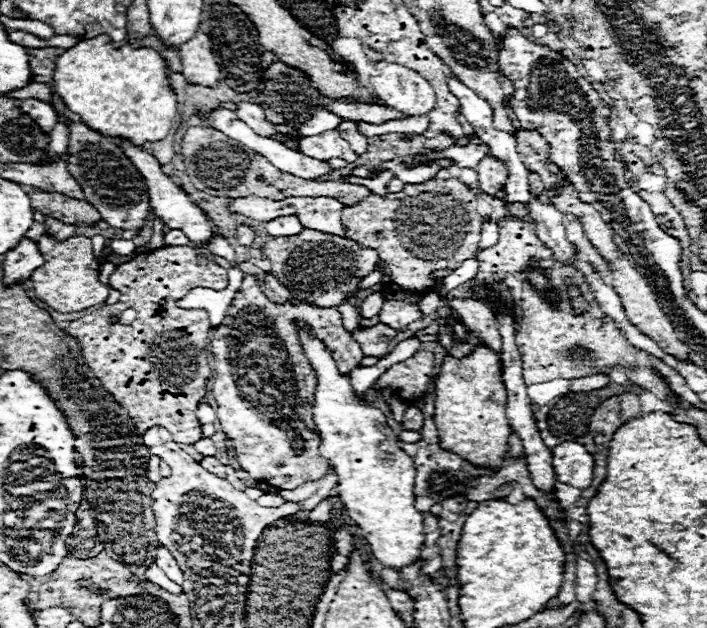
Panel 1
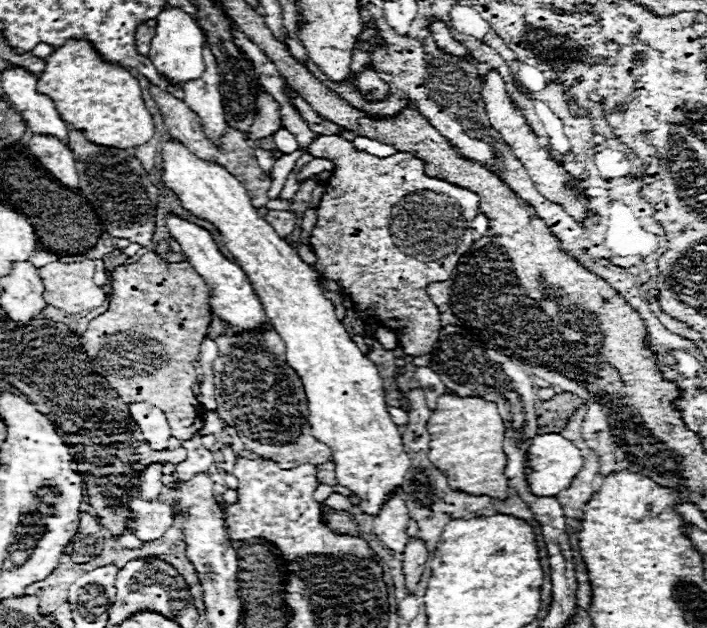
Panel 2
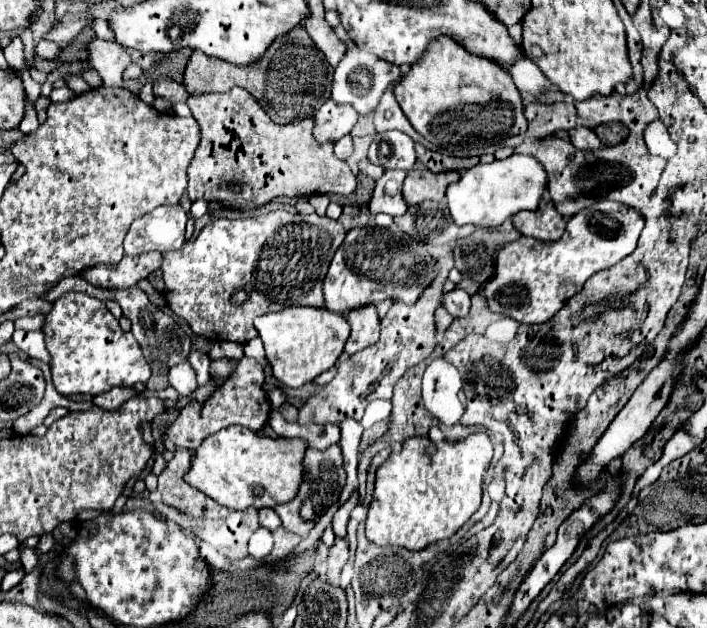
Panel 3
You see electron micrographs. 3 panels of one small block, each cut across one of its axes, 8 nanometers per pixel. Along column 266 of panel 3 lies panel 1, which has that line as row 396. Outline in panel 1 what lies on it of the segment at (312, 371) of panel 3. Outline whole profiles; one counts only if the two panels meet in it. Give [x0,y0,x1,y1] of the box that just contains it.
[298,324,424,568]

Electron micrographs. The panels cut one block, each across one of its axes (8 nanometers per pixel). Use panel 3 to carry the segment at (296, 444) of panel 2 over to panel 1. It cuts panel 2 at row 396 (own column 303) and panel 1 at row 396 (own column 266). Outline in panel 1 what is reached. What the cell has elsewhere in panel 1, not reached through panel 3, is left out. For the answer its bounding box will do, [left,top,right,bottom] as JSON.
[212,276,364,490]

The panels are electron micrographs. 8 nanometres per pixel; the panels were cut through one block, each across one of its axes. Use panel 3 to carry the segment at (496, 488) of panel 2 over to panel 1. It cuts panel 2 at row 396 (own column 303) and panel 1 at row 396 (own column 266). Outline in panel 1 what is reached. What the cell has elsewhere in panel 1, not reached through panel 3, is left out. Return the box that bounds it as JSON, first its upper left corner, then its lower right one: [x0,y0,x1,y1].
[434,344,512,470]

